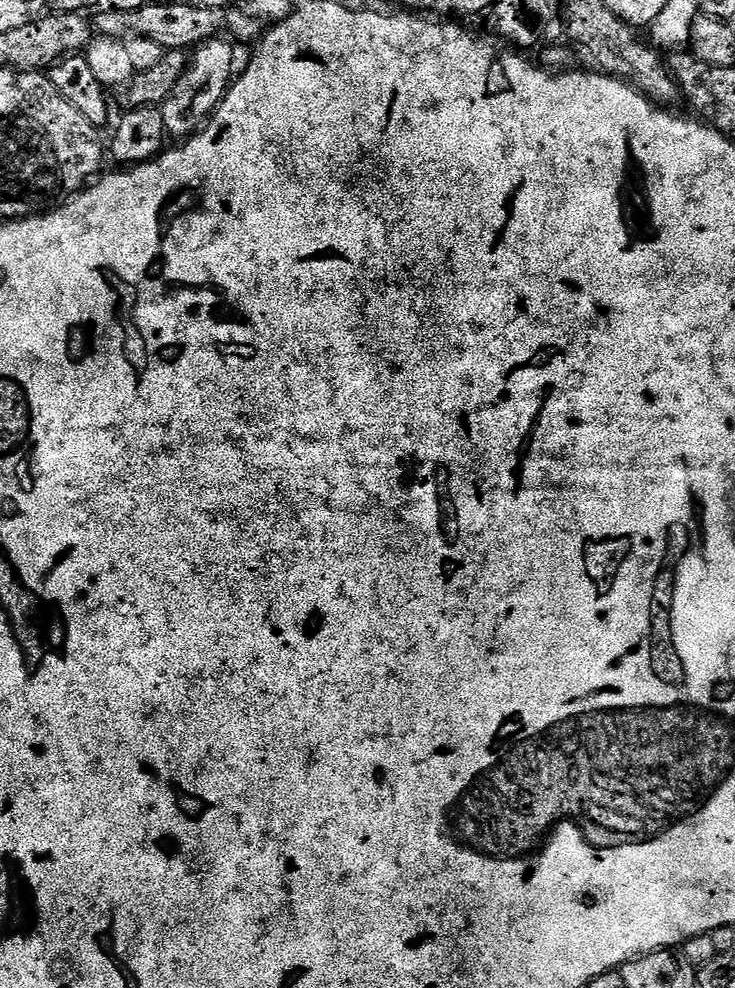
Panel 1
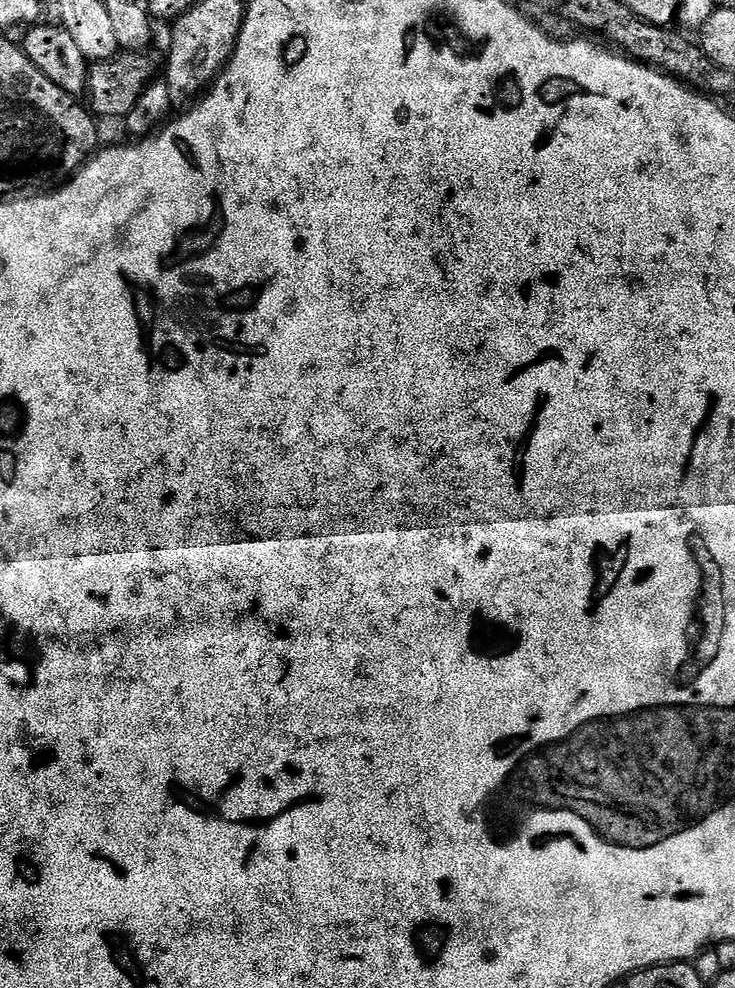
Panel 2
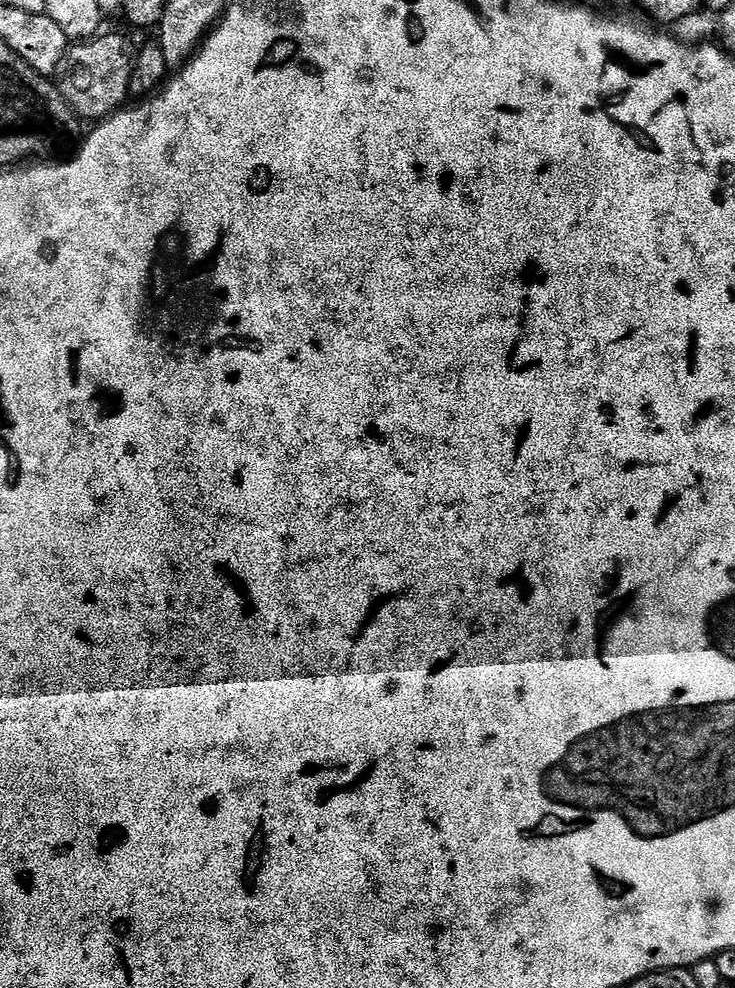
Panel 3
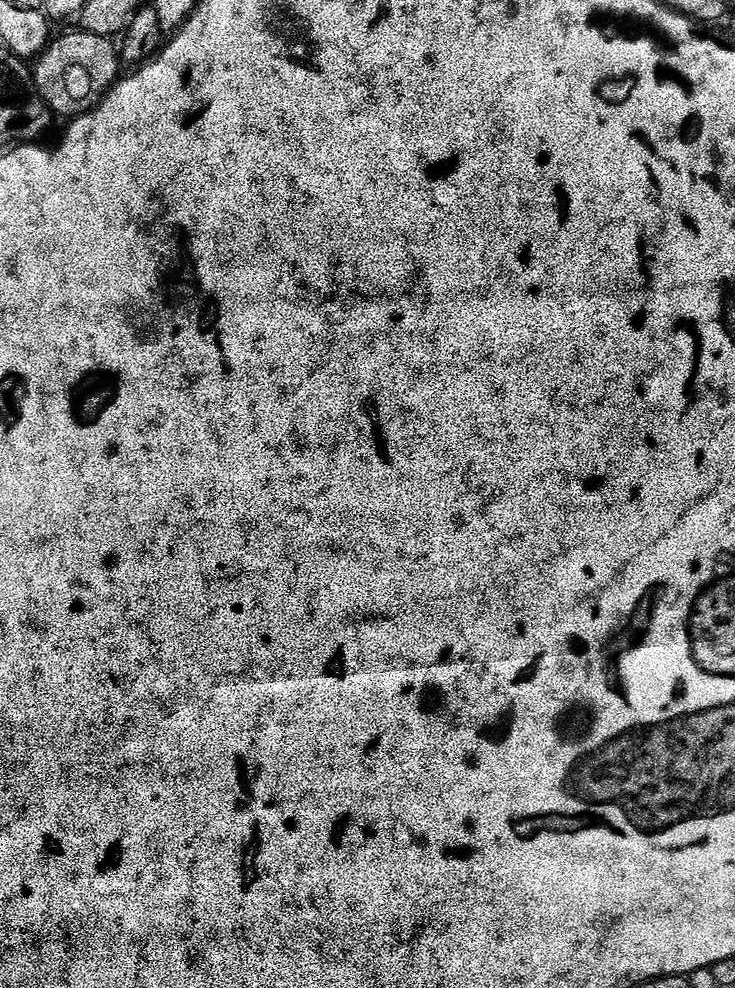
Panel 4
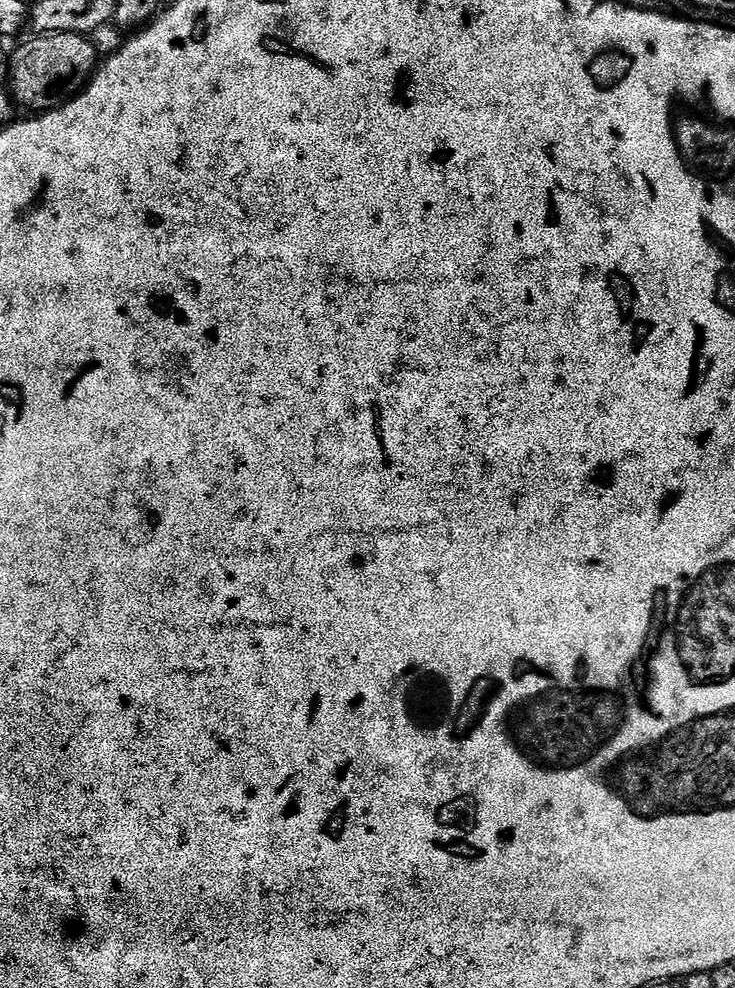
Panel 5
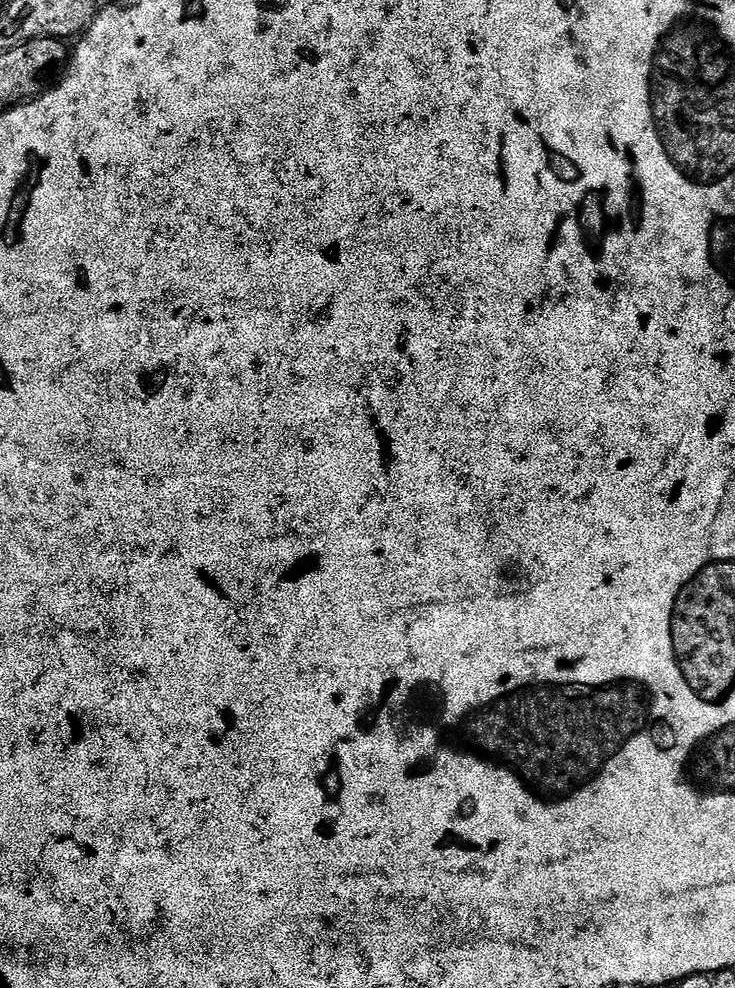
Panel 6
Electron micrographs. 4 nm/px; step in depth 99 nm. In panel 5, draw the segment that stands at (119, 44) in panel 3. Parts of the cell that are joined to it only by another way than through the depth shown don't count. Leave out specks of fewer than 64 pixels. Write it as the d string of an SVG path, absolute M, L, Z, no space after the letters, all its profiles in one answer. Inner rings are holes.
M50 32L36 34L31 37L16 53L10 56L10 91L12 99L17 105L29 108L29 113L43 114L52 111L53 108L72 99L79 92L83 92L89 80L96 75L98 59L96 60L96 48L91 44L87 35L79 32Z

